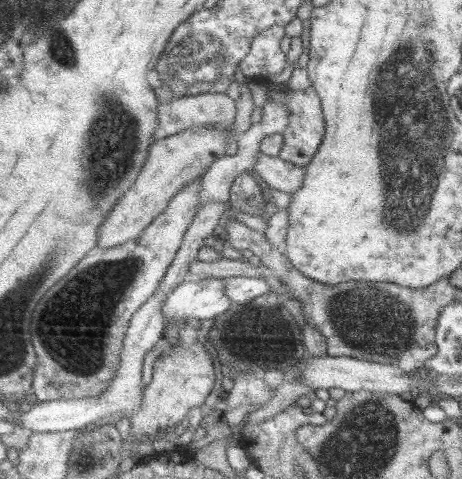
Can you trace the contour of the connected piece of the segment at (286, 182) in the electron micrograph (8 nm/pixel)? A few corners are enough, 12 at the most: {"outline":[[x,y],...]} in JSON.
{"outline":[[260,153],[254,172],[266,187],[291,195],[306,167]]}

